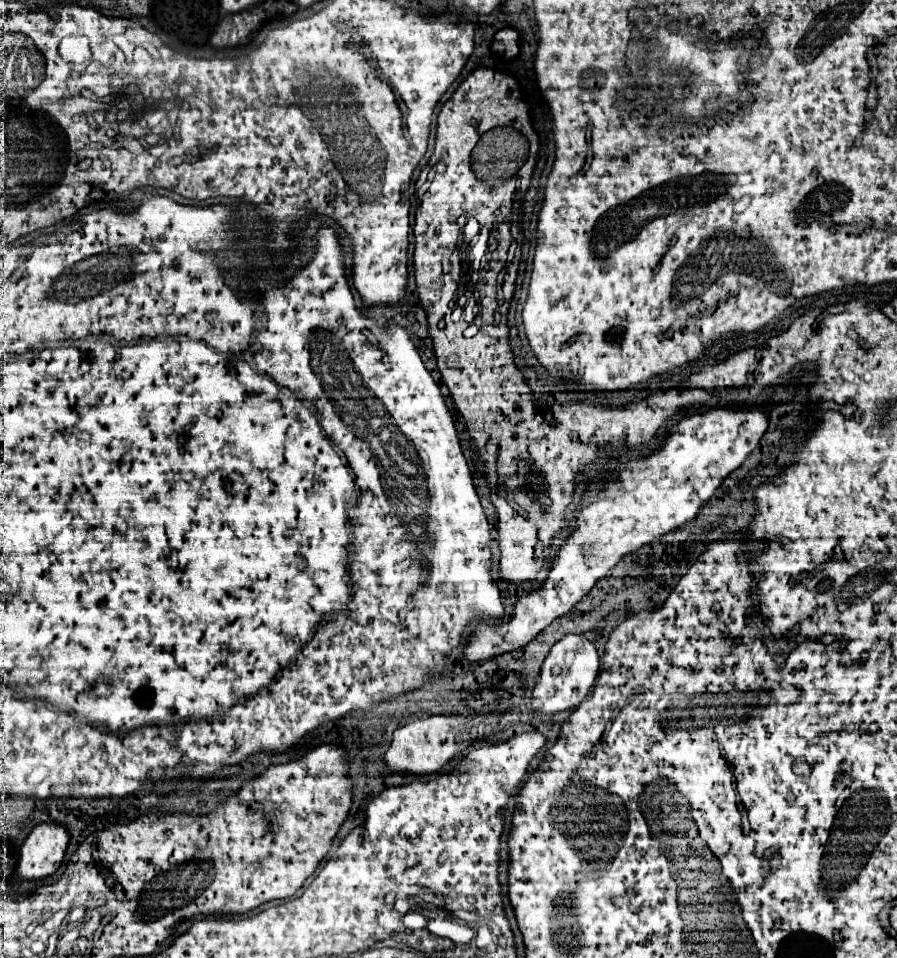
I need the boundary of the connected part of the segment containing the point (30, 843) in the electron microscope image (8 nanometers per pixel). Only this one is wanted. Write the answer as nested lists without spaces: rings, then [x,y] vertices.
[[[43,822],[31,830],[21,846],[19,876],[37,880],[55,874],[69,844],[69,832],[55,822]]]

